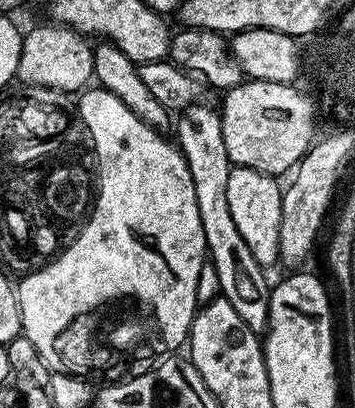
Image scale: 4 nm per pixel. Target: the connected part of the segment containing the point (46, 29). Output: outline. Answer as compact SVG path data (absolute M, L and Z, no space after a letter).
M49 25L25 31L20 48L17 81L22 81L23 87L43 86L59 92L81 91L94 76L94 51L91 43L86 43L89 41L83 35L68 26Z

